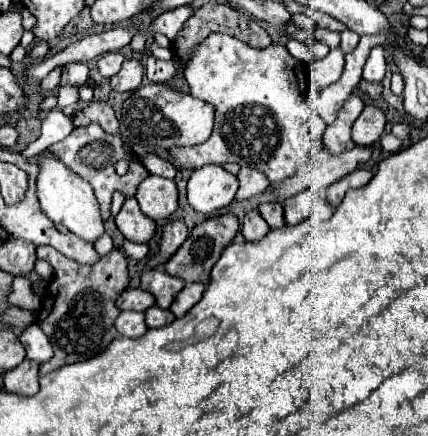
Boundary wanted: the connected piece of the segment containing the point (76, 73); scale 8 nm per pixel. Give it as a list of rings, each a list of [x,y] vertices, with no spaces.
[[[73,63],[63,69],[61,85],[83,85],[89,79],[89,67],[85,63]]]

